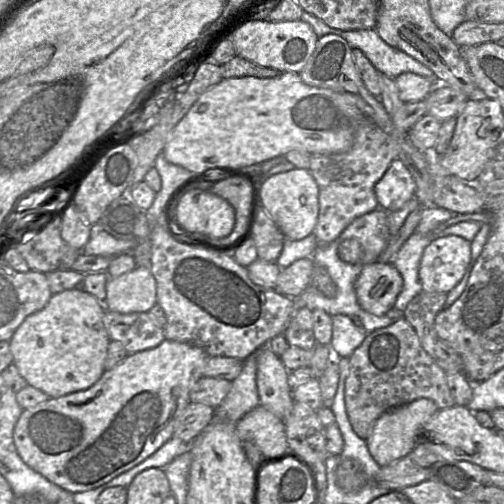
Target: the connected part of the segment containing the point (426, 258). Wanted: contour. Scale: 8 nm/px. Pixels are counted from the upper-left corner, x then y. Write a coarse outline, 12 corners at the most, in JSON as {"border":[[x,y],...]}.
{"border":[[434,238],[420,260],[422,290],[448,294],[463,278],[470,241]]}

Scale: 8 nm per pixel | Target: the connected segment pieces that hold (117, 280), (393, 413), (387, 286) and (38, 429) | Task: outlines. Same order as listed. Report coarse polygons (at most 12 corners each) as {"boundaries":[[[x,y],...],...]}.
{"boundaries":[[[148,266],[106,283],[104,306],[149,312],[157,284]],[[420,398],[383,413],[366,439],[384,467],[409,455],[438,410]],[[391,263],[366,265],[354,283],[360,307],[387,315],[403,279]],[[165,339],[24,409],[31,469],[73,494],[173,437],[210,356]]]}

